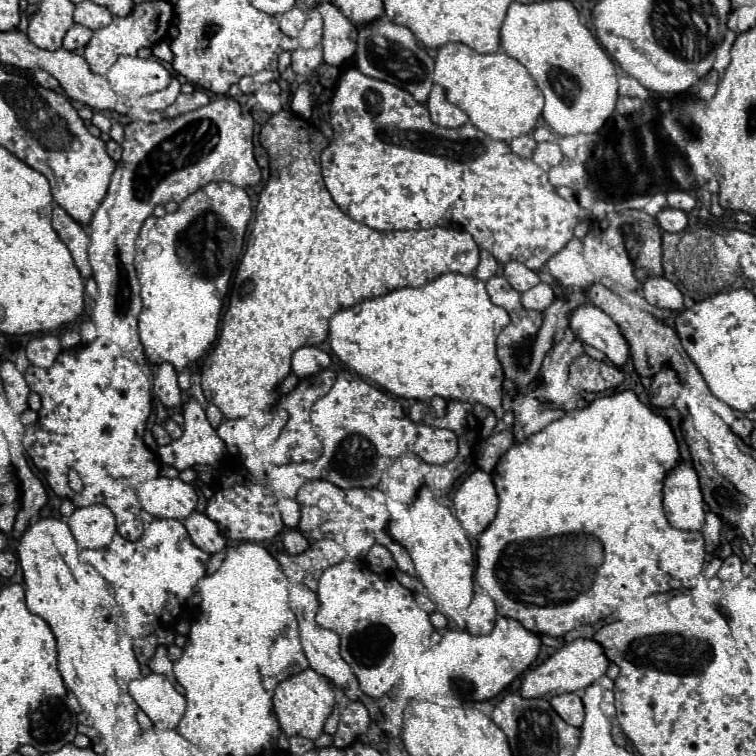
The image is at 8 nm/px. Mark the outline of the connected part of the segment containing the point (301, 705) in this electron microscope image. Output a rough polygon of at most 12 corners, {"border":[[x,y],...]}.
{"border":[[305,669],[281,681],[273,711],[287,737],[317,739],[337,687]]}

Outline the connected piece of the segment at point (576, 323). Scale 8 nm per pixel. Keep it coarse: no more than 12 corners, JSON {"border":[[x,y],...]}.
{"border":[[599,307],[569,315],[573,333],[613,365],[629,359],[629,343]]}

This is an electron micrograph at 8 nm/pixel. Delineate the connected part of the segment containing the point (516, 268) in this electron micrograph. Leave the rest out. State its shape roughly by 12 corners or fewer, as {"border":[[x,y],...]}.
{"border":[[519,261],[505,265],[505,279],[517,291],[539,283],[539,275]]}

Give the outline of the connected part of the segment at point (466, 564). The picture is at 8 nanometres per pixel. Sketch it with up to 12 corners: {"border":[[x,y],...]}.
{"border":[[429,487],[389,523],[439,611],[473,599],[475,549]]}

